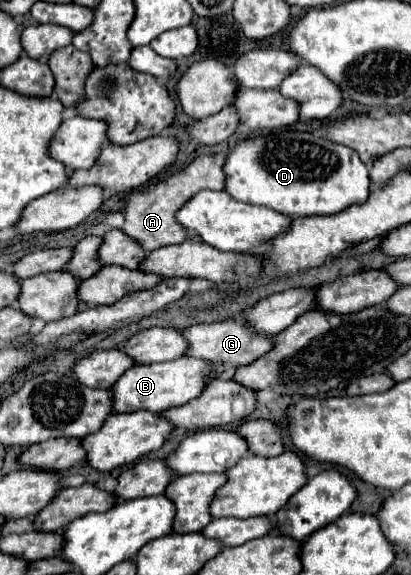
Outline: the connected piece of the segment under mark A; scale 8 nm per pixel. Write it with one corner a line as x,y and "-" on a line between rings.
198,156
186,170
168,176
166,180
158,182
152,192
134,190
124,198
124,226
122,232
136,240
142,250
152,252
160,246
168,244
180,244
186,238
186,230
176,226
174,214
178,212
178,206
186,202
186,198
192,198
198,190
222,190
224,174
222,174
222,162
224,156

